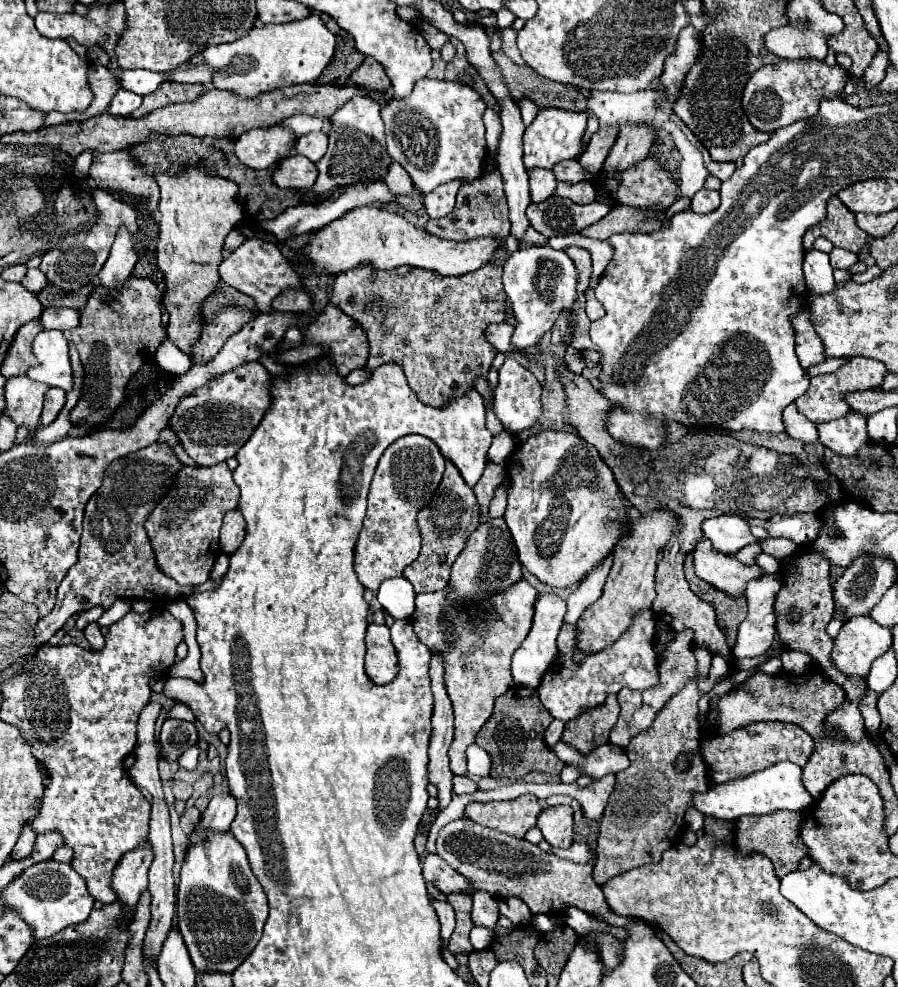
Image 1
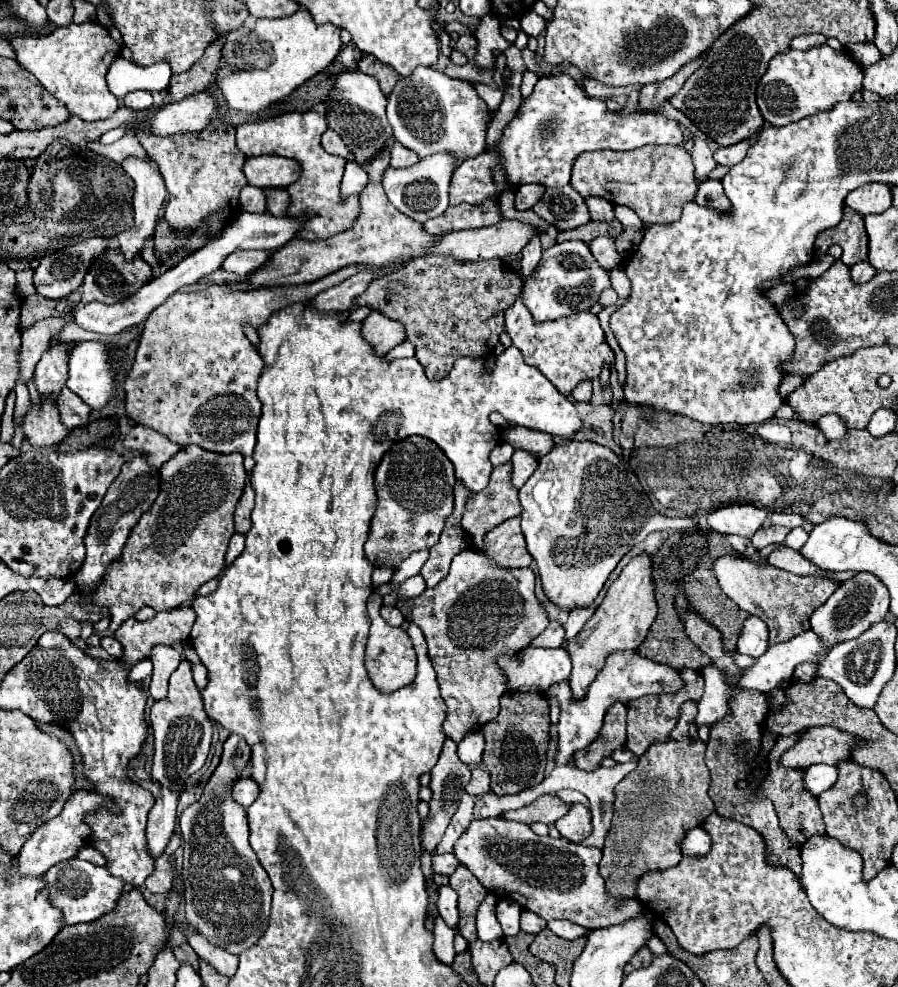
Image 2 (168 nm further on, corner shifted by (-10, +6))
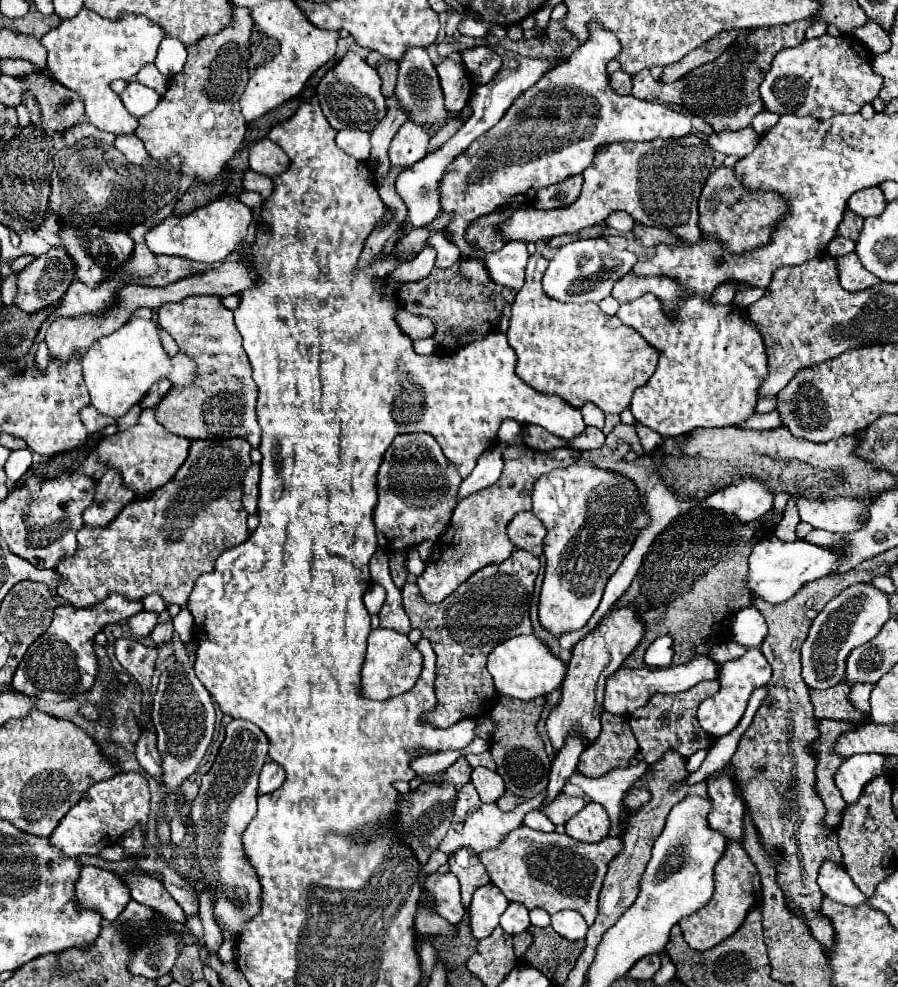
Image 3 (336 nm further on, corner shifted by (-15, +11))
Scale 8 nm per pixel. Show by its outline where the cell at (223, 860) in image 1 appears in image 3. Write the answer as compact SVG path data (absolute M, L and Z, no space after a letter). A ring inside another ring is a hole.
M233 719L227 725L225 741L219 747L213 767L203 775L199 795L191 803L191 817L195 821L197 863L205 873L203 885L211 887L215 895L215 917L233 931L241 933L243 923L259 913L261 885L255 871L245 859L241 835L257 811L259 771L269 759L267 735L245 719Z

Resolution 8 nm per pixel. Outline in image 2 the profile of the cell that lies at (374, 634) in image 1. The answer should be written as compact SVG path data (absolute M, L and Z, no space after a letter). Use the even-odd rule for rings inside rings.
M374 590L368 598L368 614L372 618L372 626L370 626L370 638L366 644L366 670L368 670L372 684L380 692L394 692L394 690L398 690L398 688L402 688L414 680L414 676L416 676L416 652L412 648L408 634L402 628L388 626L382 620L380 608L382 608L382 596L378 594L378 590Z

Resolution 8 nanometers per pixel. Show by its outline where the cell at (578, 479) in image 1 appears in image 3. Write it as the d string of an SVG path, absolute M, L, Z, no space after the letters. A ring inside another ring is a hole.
M589 459L543 475L533 489L533 513L547 527L543 549L543 555L547 557L547 571L539 597L539 623L553 637L561 637L565 633L581 629L591 619L595 607L601 601L607 579L617 571L619 563L631 549L637 531L641 531L649 519L643 513L637 487L625 477L597 469Z

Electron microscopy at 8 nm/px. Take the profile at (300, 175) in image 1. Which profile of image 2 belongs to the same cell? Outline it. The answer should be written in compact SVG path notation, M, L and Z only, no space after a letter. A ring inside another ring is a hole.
M256 156L256 158L246 160L244 174L250 186L278 188L278 186L294 184L298 176L302 174L302 166L294 158Z

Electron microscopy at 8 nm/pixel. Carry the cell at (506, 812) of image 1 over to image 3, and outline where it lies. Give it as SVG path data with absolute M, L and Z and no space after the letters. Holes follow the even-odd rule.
M561 793L551 805L547 805L545 813L551 817L555 825L565 825L573 815L577 815L587 805L585 797L569 797Z

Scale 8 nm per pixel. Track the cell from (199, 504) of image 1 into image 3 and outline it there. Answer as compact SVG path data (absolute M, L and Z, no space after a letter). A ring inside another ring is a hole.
M221 439L221 441L193 441L187 461L179 473L151 497L139 499L123 507L121 515L107 527L81 527L77 531L79 549L75 555L59 561L55 573L61 577L59 595L75 605L89 607L103 601L109 593L121 593L127 599L139 601L151 593L165 599L167 605L177 603L183 607L191 595L193 583L199 575L213 571L215 559L229 547L243 543L249 537L247 511L241 505L243 475L251 465L251 445L247 439Z

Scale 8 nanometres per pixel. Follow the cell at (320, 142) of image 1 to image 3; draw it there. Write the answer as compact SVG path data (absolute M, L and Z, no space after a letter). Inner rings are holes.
M345 129L345 131L339 131L337 133L337 145L353 155L355 159L359 161L365 161L369 159L369 153L371 153L371 143L369 143L369 133L367 131L355 131L355 129Z

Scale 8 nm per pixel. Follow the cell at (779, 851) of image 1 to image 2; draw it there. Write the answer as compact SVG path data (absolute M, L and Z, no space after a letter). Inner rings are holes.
M792 734L792 736L780 736L774 744L774 748L770 750L768 754L768 774L764 776L764 780L760 782L760 788L754 792L754 798L768 798L774 808L776 808L776 814L780 818L780 826L784 828L786 836L794 842L794 844L804 844L810 836L814 834L824 834L824 820L822 820L822 812L818 808L818 802L816 798L806 792L806 788L802 786L802 774L800 770L796 768L782 768L778 764L778 758L782 752L786 752L794 742L798 740L798 734Z

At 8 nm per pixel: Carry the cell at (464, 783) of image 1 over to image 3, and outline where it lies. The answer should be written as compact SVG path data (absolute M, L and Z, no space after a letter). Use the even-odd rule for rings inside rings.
M485 767L473 769L471 783L475 785L475 789L477 789L479 797L483 799L483 803L495 803L505 791L503 779L495 771L485 769Z

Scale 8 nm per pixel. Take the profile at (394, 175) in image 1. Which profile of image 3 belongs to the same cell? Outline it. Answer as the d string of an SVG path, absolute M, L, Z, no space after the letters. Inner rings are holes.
M405 121L403 127L395 133L395 139L389 147L389 159L393 165L413 165L427 155L429 135L419 125Z

